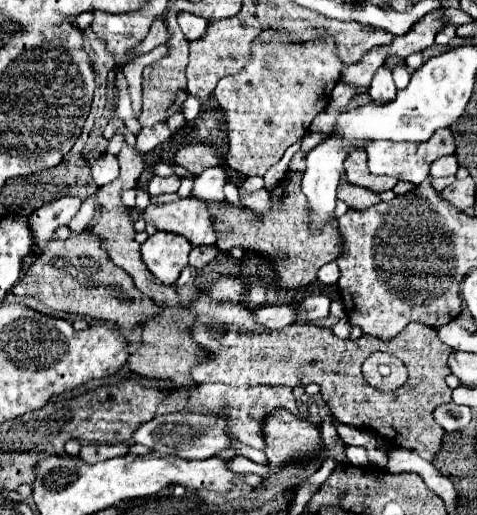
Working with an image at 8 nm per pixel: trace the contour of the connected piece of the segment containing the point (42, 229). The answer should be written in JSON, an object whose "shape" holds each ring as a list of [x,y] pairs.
{"shape":[[[63,196],[51,201],[51,205],[43,205],[35,213],[31,213],[29,227],[33,229],[35,245],[45,245],[59,225],[67,225],[75,217],[81,204],[79,197]]]}

